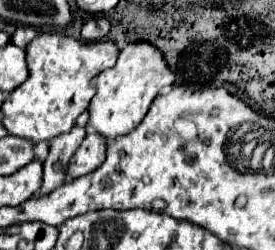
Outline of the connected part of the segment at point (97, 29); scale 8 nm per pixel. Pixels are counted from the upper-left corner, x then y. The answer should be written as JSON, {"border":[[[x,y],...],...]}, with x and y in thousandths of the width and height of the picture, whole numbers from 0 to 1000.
{"border":[[[327,72],[305,104],[298,104],[298,152],[313,168],[335,160],[371,160],[400,120],[400,96],[385,72]]]}

